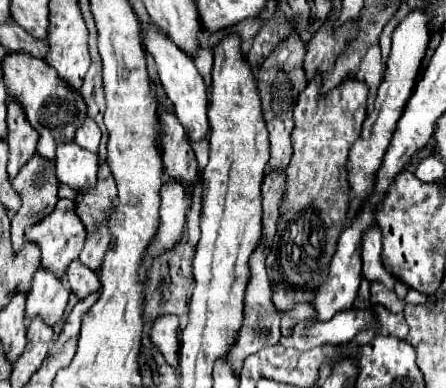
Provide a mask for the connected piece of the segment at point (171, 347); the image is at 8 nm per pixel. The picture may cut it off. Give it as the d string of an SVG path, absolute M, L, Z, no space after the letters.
M164 315L158 317L154 321L154 329L152 329L152 343L160 349L160 353L164 355L164 359L168 361L168 365L172 365L174 369L178 369L178 347L180 347L180 321L176 315Z

